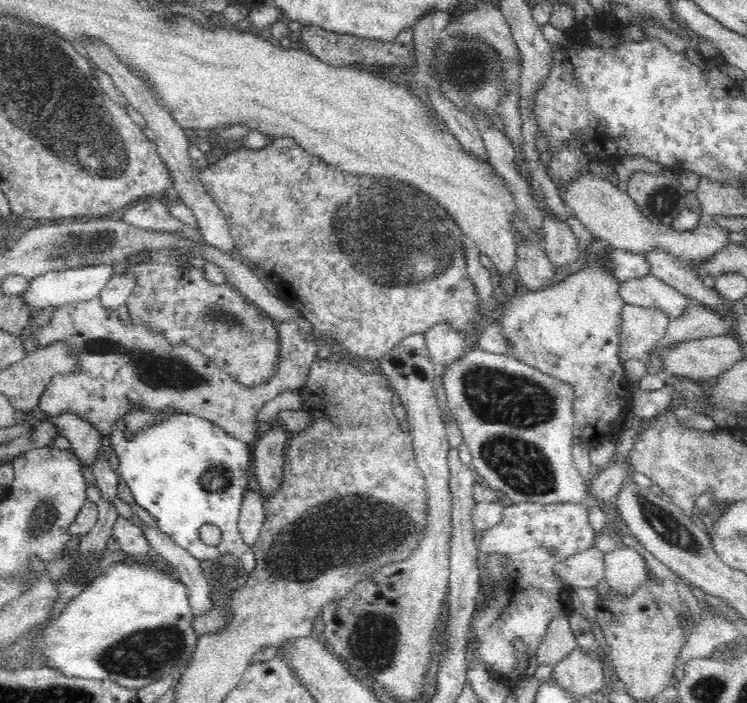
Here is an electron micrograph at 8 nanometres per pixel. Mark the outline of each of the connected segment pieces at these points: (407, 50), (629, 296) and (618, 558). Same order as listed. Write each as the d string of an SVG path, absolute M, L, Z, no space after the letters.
M312 24L304 25L296 34L301 46L317 56L322 62L334 66L345 67L348 65L365 68L367 66L408 66L414 62L415 43L412 29L403 31L392 43L374 41L372 39L362 39L353 35L340 34L326 31L320 27L314 27Z
M652 274L621 282L618 293L624 299L624 304L657 308L672 320L680 318L690 303L686 295L680 294L673 286Z
M627 547L605 553L605 578L620 597L630 597L647 580L646 561L640 553Z

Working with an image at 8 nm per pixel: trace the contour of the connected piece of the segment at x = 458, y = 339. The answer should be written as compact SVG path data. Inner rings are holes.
M438 323L425 333L426 347L430 351L435 374L442 376L450 361L461 357L467 350L464 333L454 329L450 323Z

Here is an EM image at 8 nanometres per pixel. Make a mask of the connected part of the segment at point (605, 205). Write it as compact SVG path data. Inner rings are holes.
M589 167L576 180L568 184L562 182L557 188L572 214L587 227L594 238L610 244L612 249L641 255L650 251L669 252L692 267L694 264L704 264L714 254L724 251L729 246L729 231L711 220L705 220L694 230L686 232L678 232L671 226L648 220L627 191L618 189L608 179L594 175Z

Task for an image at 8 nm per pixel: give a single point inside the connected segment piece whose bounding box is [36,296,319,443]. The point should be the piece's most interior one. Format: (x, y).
(119, 363)

